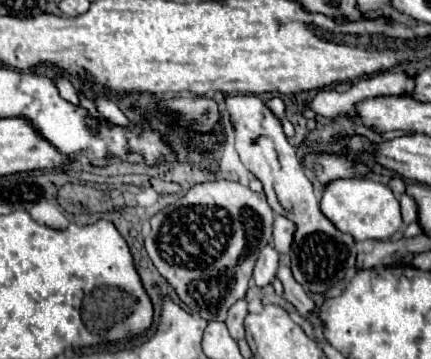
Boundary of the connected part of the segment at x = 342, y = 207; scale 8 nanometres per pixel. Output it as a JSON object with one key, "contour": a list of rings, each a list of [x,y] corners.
{"contour":[[[367,178],[333,180],[325,186],[319,208],[335,224],[335,228],[351,234],[355,240],[389,240],[403,224],[399,200],[393,192],[385,184]]]}

